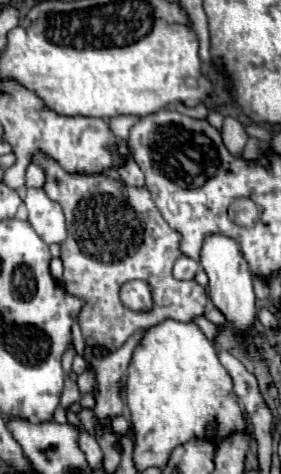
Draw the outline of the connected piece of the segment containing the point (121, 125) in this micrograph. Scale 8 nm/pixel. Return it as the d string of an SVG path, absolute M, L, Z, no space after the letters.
M116 116L116 118L110 118L108 124L112 128L112 132L116 132L116 136L120 136L122 140L128 138L128 132L132 128L132 124L138 120L138 116Z

